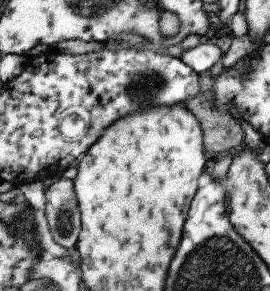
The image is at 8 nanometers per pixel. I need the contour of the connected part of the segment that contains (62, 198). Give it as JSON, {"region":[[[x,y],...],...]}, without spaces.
{"region":[[[57,177],[44,194],[44,214],[52,239],[65,249],[71,249],[76,244],[80,230],[73,180]]]}

